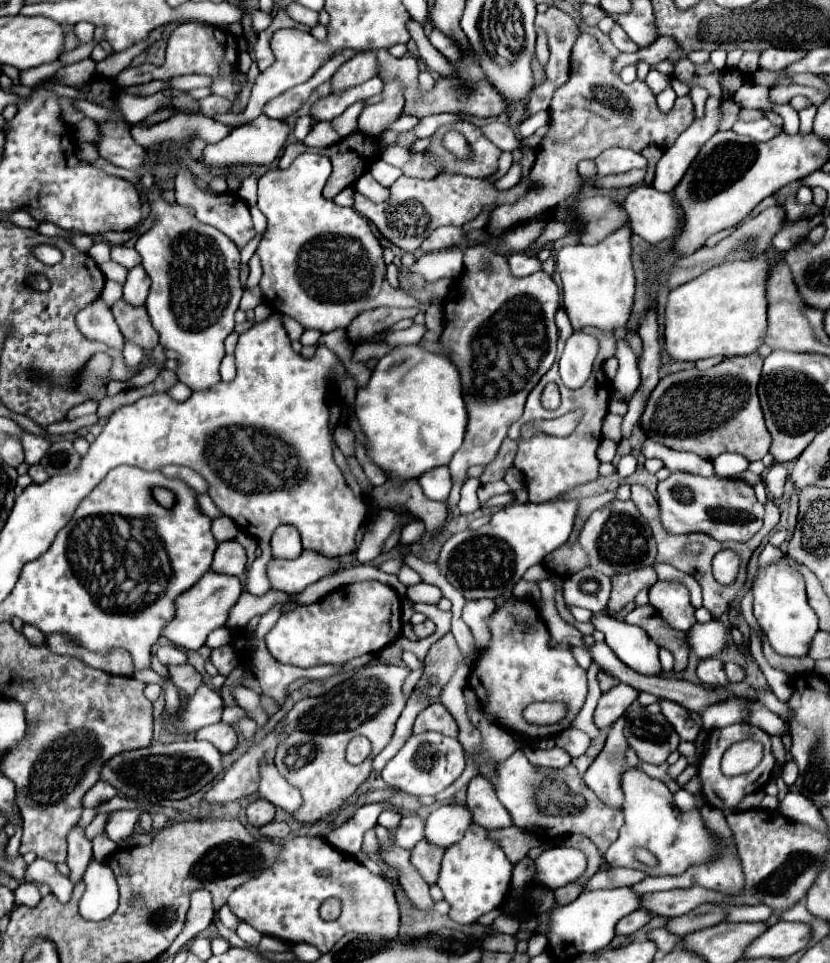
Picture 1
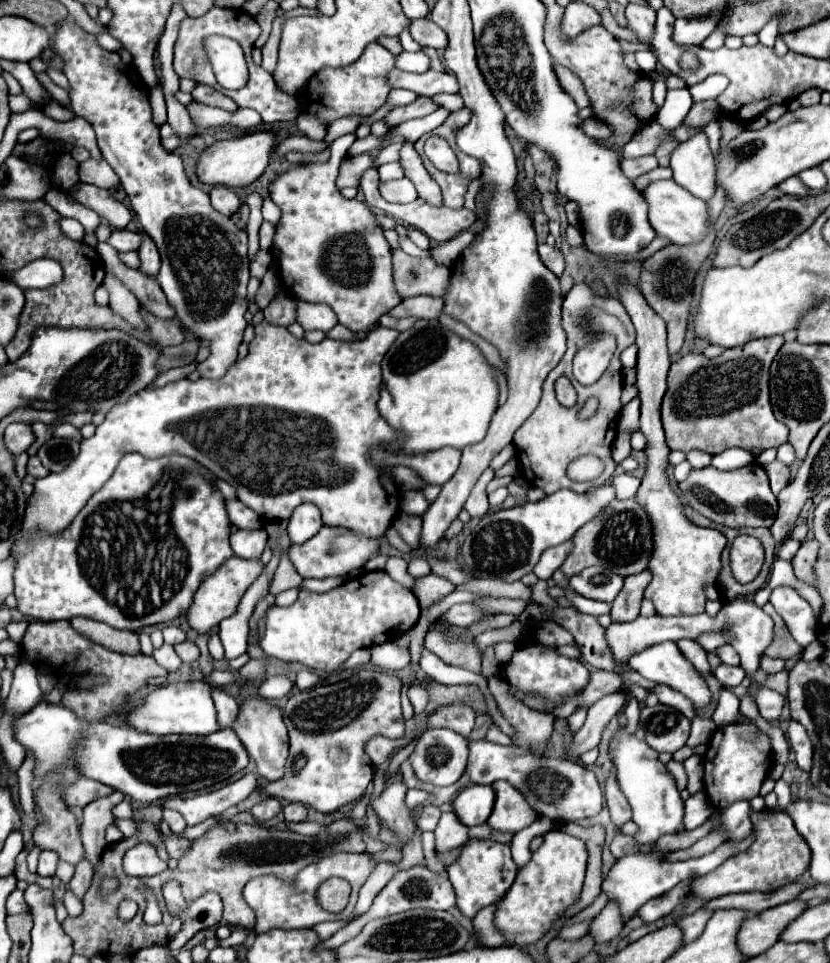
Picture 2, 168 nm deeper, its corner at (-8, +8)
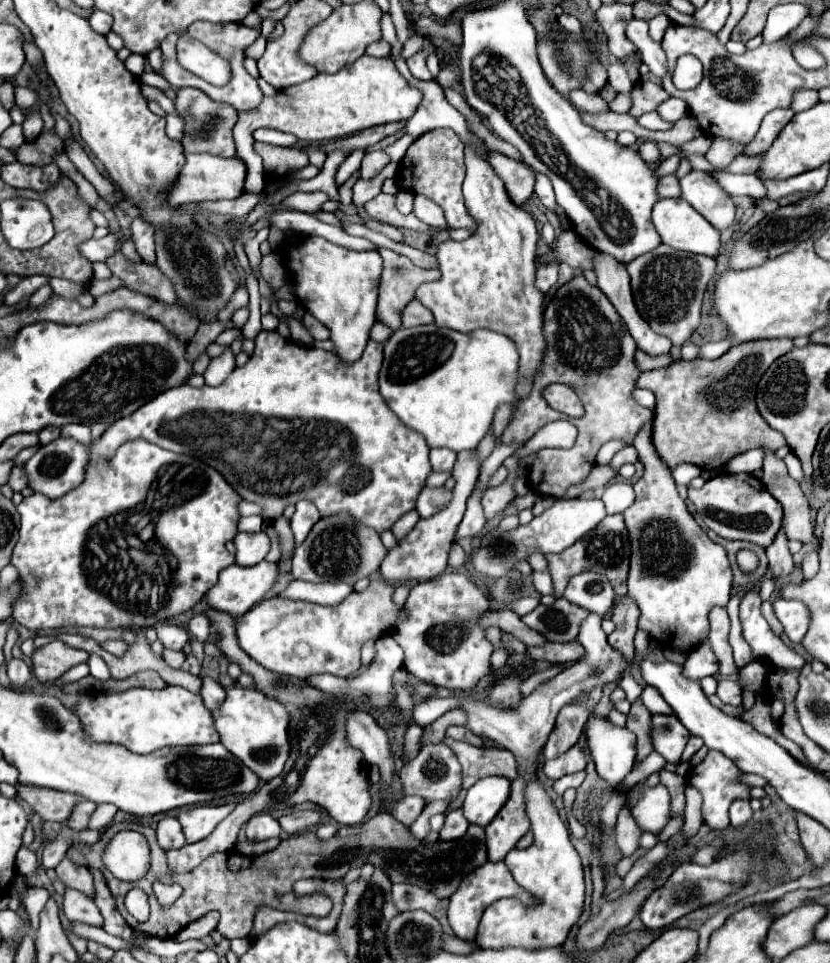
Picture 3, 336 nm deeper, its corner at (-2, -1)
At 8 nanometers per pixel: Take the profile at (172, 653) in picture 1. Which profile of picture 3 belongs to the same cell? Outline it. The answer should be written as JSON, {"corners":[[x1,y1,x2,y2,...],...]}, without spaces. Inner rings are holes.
{"corners":[[160,623,156,627,156,631,158,631,158,639,162,641,162,645,166,649,172,649,172,651,180,651,184,647,184,643,188,641,188,633,176,625]]}

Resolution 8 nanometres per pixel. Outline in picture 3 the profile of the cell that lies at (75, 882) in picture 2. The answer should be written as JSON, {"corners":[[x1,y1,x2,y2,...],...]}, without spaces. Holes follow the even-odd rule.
{"corners":[[66,887,62,907,64,907,64,913,70,921,82,921,92,927,102,927,102,915,88,895]]}

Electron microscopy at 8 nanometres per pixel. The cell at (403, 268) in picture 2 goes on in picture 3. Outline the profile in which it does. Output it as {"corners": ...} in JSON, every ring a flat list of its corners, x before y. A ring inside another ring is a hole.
{"corners":[[380,249,378,253,384,259,384,271,378,289,380,293,376,319,392,329,398,329,396,315,400,315,400,311,412,301,414,291,426,281,436,281,440,277,440,271,416,267,408,257,398,255,390,249]]}

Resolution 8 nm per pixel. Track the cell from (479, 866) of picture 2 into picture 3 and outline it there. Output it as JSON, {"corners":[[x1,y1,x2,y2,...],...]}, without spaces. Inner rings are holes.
{"corners":[[486,861,482,867,470,871,462,883,458,885,458,889,450,895,450,905,448,905,448,923,454,931,456,937,460,939,476,939,476,927,480,923,480,917,484,913,484,909,488,905,492,905,494,901,502,899,502,897,522,897,524,901,534,901,532,897,526,897,526,893,522,893,522,889,518,889,516,881,510,875,510,869,506,867,504,861]]}

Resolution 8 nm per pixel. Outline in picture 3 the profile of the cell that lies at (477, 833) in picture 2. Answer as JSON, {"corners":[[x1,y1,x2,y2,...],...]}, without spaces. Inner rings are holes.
{"corners":[[378,813,376,817,366,821,364,825,340,827,334,833,334,837,330,837,326,841,322,841,312,831,304,831,304,833,298,833,298,835,292,835,292,837,280,841,280,845,274,851,268,851,264,855,246,857,246,855,240,855,240,853,234,853,234,851,214,853,208,859,204,859,194,871,184,873,184,875,168,875,166,865,160,869,160,863,154,863,150,867,150,873,142,881,126,883,126,881,118,881,112,873,108,873,108,869,102,863,102,849,106,849,110,839,124,829,140,831,142,835,148,837,150,849,160,849,158,843,156,843,156,833,154,833,152,827,136,825,136,823,114,823,114,825,104,829,104,833,102,833,102,837,96,845,86,847,86,849,72,849,70,857,80,865,96,867,104,873,106,883,112,891,112,897,116,899,120,913,126,915,126,923,132,929,138,929,138,931,142,931,150,937,160,937,160,939,174,937,188,923,196,921,198,917,202,917,204,913,208,913,212,909,216,909,220,913,218,931,226,939,250,935,254,909,258,905,270,905,270,907,280,909,280,911,294,911,294,913,304,913,304,915,314,915,314,917,326,917,332,909,330,897,326,897,326,895,298,897,294,893,292,885,298,879,304,879,304,877,344,877,348,873,348,869,352,869,352,867,356,867,364,861,370,861,372,865,386,869,392,883,422,885,424,889,430,889,430,891,438,893,438,897,446,899,446,897,450,897,450,893,454,893,454,889,460,885,462,877,466,873,470,873,470,869,482,865,488,859,482,827,470,825,466,835,458,841,436,841,436,843,426,845,424,841,416,841,410,835,410,831,402,823,398,823,394,817,390,817,388,813],[154,881,174,881,174,883,182,885,184,893,178,897,178,901,170,909,160,909,160,905,156,903,156,897,152,893],[132,887,140,887,148,895,152,913,150,913,150,919,146,923,138,923,124,907,124,895]]}

